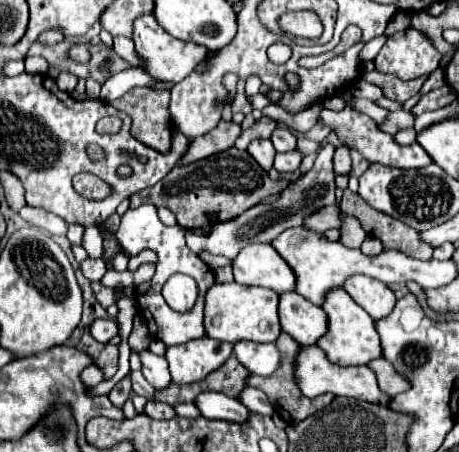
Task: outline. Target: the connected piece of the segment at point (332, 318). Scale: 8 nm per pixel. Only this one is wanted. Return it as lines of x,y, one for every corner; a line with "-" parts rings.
335,287
327,291
323,307
327,313
327,335
319,337
317,347
321,347
331,363
337,365
367,365
371,359
381,357
379,351
379,335
375,331
375,321
361,309
343,287

